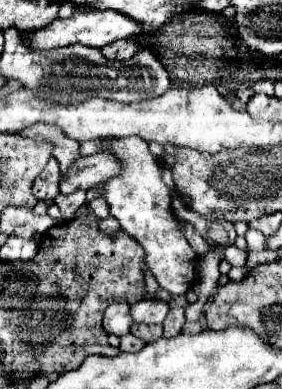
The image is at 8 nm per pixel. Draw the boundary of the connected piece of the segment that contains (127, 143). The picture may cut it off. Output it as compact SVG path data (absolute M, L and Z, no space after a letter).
M139 137L103 139L103 153L109 153L121 165L121 173L99 185L111 217L121 225L121 231L133 237L145 249L147 269L157 283L173 295L183 295L197 279L197 255L181 235L177 219L171 211L171 191L161 181L161 161L151 155L147 141Z

